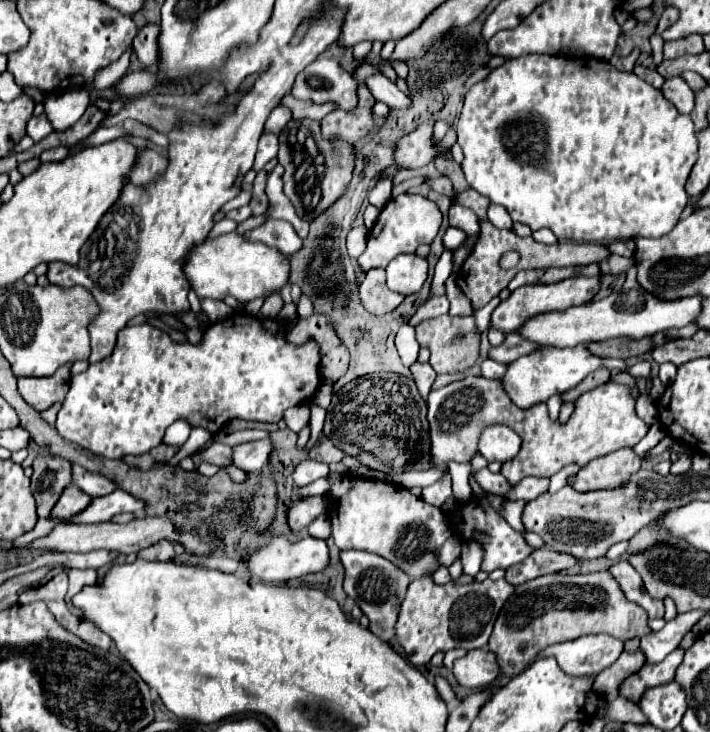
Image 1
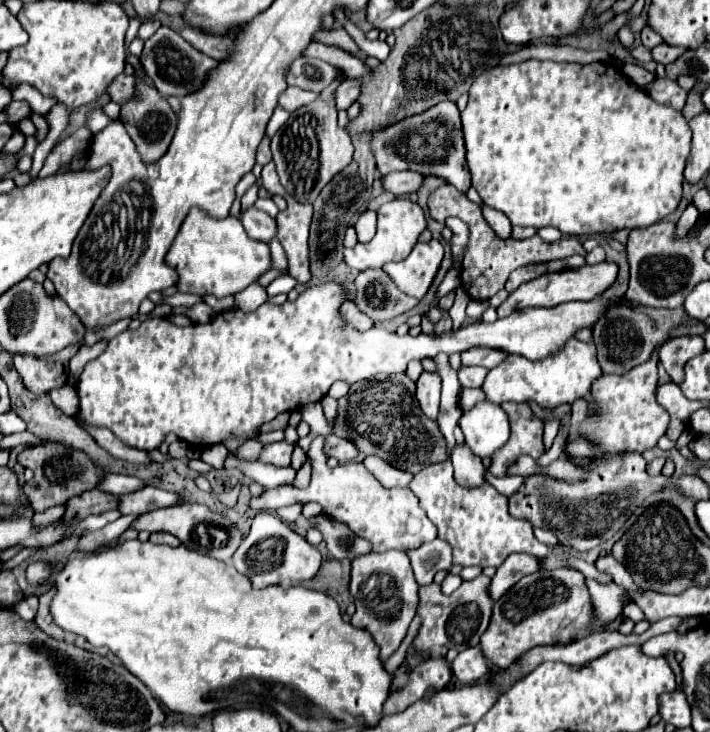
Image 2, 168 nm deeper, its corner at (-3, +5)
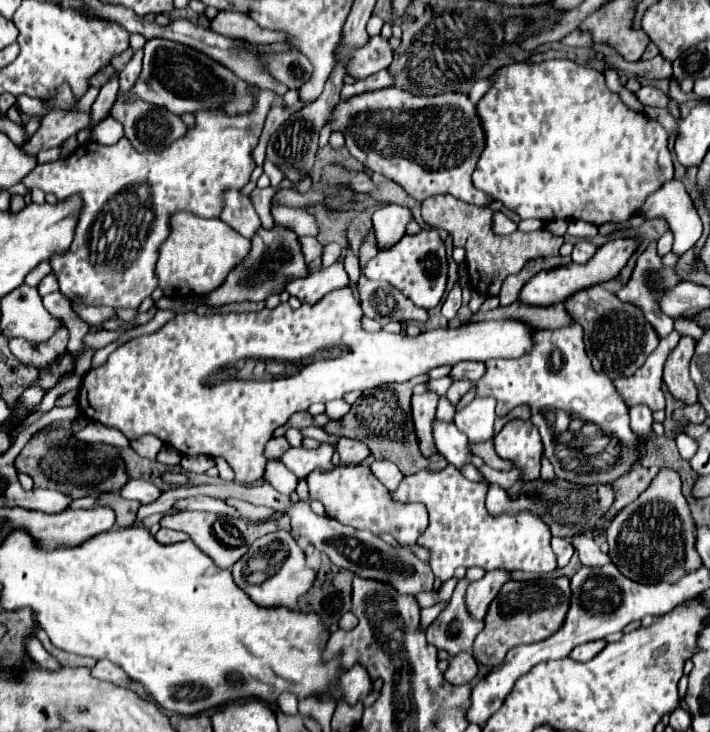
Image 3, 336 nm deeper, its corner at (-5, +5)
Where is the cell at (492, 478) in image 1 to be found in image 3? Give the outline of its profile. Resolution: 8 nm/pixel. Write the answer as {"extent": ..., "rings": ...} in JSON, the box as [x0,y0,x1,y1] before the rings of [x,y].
{"extent":[432,419,470,469],"rings":[[[434,419],[432,433],[434,433],[434,445],[436,445],[438,453],[444,455],[448,463],[452,463],[460,469],[470,459],[468,437],[464,433],[460,433],[456,429],[456,425]]]}

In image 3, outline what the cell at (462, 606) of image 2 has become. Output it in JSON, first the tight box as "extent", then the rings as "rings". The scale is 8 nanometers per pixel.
{"extent":[426,579,484,655],"rings":[[[460,579],[458,587],[450,599],[450,605],[432,621],[426,629],[426,639],[436,647],[448,651],[448,655],[456,655],[462,651],[470,651],[476,635],[482,631],[484,621],[476,621],[470,617],[464,605],[468,581]]]}

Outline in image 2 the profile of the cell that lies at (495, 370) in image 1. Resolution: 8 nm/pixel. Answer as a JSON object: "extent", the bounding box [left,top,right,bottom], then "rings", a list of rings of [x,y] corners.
{"extent":[458,367,488,387],"rings":[[[462,367],[458,371],[458,379],[466,387],[480,387],[486,375],[488,375],[488,369],[480,369],[480,367]]]}

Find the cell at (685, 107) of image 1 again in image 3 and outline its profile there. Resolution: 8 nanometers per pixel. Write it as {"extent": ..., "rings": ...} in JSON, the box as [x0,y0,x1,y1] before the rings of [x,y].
{"extent":[636,85,668,107],"rings":[[[648,85],[640,87],[636,97],[642,105],[648,105],[648,107],[668,107],[668,97],[660,89],[654,89]]]}

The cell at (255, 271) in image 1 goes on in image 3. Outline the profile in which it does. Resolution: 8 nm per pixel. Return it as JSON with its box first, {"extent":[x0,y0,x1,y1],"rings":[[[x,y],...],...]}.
{"extent":[156,211,250,297],"rings":[[[180,211],[170,217],[170,237],[158,249],[156,277],[158,287],[166,297],[188,297],[190,293],[204,295],[222,285],[228,271],[238,265],[250,251],[250,241],[230,229],[220,219],[202,219],[194,213]]]}

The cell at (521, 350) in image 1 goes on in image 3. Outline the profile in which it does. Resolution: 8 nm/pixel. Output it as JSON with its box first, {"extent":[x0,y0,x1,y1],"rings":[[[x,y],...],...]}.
{"extent":[450,361,486,383],"rings":[[[462,361],[462,363],[458,363],[458,365],[452,367],[450,377],[452,377],[454,381],[458,381],[458,379],[468,379],[468,381],[476,383],[476,381],[484,375],[484,371],[486,371],[484,363],[478,363],[478,361]]]}

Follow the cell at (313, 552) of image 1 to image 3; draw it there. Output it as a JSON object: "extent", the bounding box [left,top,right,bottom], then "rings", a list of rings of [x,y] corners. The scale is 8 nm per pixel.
{"extent":[232,531,316,611],"rings":[[[276,531],[260,537],[246,555],[232,567],[234,583],[248,593],[248,597],[262,607],[288,607],[298,611],[298,597],[308,593],[316,579],[316,571],[306,565],[304,551],[296,545],[290,533]]]}

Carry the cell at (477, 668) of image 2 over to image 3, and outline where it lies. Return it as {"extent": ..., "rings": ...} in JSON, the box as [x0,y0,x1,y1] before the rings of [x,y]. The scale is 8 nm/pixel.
{"extent":[444,653,478,685],"rings":[[[458,653],[450,659],[450,665],[444,675],[446,681],[450,681],[452,685],[464,685],[472,681],[476,673],[478,673],[478,663],[474,661],[474,657],[470,657],[470,653]]]}

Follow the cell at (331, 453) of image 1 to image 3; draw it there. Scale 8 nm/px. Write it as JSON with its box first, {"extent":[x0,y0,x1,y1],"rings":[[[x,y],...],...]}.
{"extent":[336,437,370,465],"rings":[[[344,437],[338,441],[336,451],[340,455],[340,465],[360,465],[370,455],[362,441],[350,441]]]}

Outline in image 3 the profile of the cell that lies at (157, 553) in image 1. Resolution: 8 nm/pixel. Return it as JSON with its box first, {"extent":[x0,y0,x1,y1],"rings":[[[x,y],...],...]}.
{"extent":[154,529,188,545],"rings":[[[160,529],[154,537],[156,537],[158,543],[164,543],[164,545],[178,543],[178,541],[186,541],[188,539],[186,533],[178,533],[178,531],[170,531],[170,529]]]}

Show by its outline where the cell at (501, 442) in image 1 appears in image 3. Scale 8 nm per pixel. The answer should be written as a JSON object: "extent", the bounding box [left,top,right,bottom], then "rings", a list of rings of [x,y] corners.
{"extent":[454,397,496,443],"rings":[[[474,397],[466,407],[456,411],[454,425],[472,443],[488,441],[494,437],[494,419],[496,419],[496,401],[492,397]]]}

